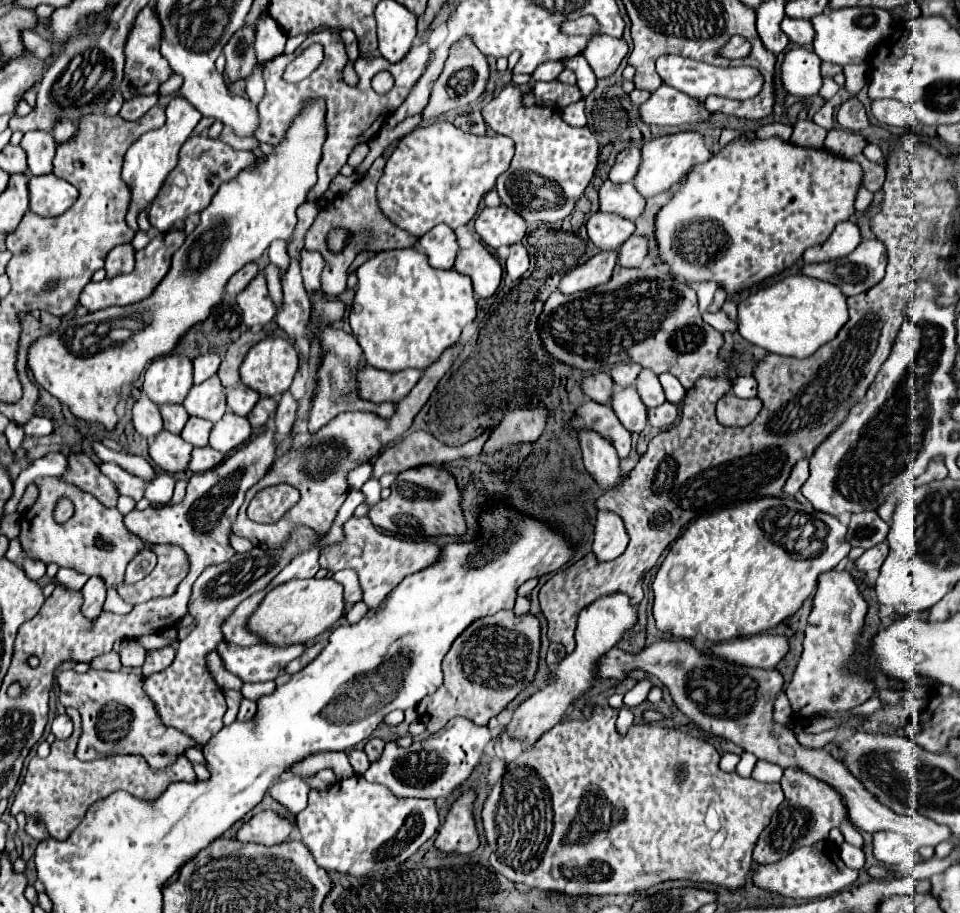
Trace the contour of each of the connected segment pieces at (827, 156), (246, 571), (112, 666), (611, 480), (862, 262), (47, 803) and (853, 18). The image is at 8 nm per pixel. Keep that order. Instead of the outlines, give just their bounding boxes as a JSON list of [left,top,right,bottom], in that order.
[[654,136,864,294],[144,528,320,744],[90,650,122,670],[578,430,622,490],[802,240,888,296],[10,708,196,840],[812,8,892,66]]

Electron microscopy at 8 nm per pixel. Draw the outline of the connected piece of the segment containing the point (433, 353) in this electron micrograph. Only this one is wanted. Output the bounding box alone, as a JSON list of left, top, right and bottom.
[350,224,476,370]

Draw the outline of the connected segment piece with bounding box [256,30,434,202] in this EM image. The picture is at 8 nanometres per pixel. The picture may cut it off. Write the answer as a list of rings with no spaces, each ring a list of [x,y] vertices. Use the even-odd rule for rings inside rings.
[[[318,30],[308,34],[306,42],[290,56],[280,54],[272,60],[268,60],[264,64],[264,82],[266,82],[266,96],[262,98],[262,102],[258,104],[258,112],[260,112],[260,128],[256,130],[256,138],[260,142],[266,144],[280,144],[280,140],[286,138],[286,132],[294,120],[294,116],[300,114],[300,110],[306,106],[308,100],[318,100],[322,98],[326,102],[326,142],[324,142],[324,150],[322,150],[322,160],[318,164],[318,182],[314,184],[314,188],[308,192],[308,202],[316,202],[330,186],[330,182],[340,174],[340,168],[346,164],[348,154],[352,152],[352,148],[360,142],[368,142],[370,138],[374,138],[378,134],[378,130],[382,128],[384,120],[406,100],[406,96],[410,94],[410,90],[416,86],[416,82],[420,80],[420,76],[424,74],[424,70],[428,68],[430,60],[432,60],[432,50],[428,48],[428,44],[420,44],[418,48],[414,46],[412,52],[408,52],[408,56],[396,64],[390,64],[386,58],[382,56],[360,56],[354,62],[354,70],[358,74],[358,84],[356,86],[348,86],[342,80],[342,68],[348,64],[348,56],[344,50],[344,42],[338,34],[338,30]],[[310,44],[322,44],[324,46],[324,62],[318,66],[318,70],[314,70],[308,78],[304,78],[302,82],[286,82],[284,80],[284,68]],[[380,70],[388,70],[394,76],[394,88],[388,94],[376,94],[370,86],[370,80],[376,72]]]

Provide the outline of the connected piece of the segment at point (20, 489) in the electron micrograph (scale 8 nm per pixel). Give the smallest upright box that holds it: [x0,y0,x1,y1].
[4,452,68,514]

